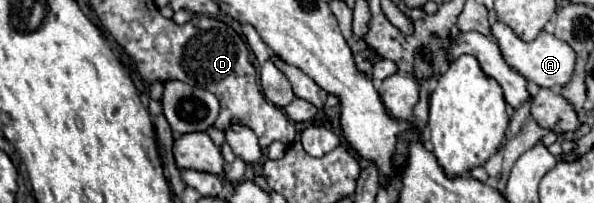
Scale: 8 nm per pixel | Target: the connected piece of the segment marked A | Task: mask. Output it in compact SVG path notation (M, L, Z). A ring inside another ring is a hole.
M494 20L490 28L492 28L492 36L500 46L502 58L508 62L508 66L512 66L512 70L522 74L526 80L534 80L538 86L544 86L544 88L562 88L570 82L576 54L566 42L554 38L548 32L540 32L532 42L524 42L500 20Z

